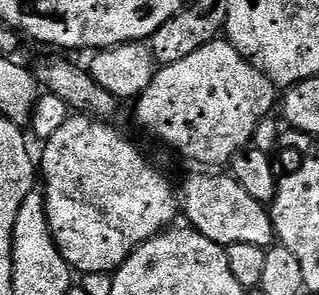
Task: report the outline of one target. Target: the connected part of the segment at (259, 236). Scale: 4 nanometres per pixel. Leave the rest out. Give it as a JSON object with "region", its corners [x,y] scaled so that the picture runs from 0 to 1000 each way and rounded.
{"region":[[[712,586],[592,597],[574,620],[574,647],[567,634],[567,715],[577,732],[586,725],[586,742],[599,753],[589,759],[608,780],[655,803],[655,817],[690,824],[702,844],[730,831],[806,831],[837,844],[865,820],[846,712],[828,692],[793,681],[793,668],[781,668],[781,654],[768,654],[768,641],[755,641],[755,627],[743,627],[743,614]]]}

